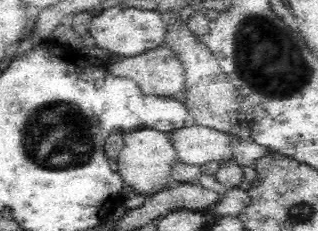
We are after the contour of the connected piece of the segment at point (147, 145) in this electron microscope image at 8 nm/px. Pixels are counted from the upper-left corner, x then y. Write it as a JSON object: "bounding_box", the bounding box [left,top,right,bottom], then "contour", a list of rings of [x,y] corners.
{"bounding_box":[115,129,176,196],"contour":[[[141,129],[126,133],[119,153],[115,156],[118,172],[126,184],[127,190],[134,189],[139,194],[150,196],[164,188],[172,180],[172,166],[176,153],[168,141],[168,134],[161,131]]]}

